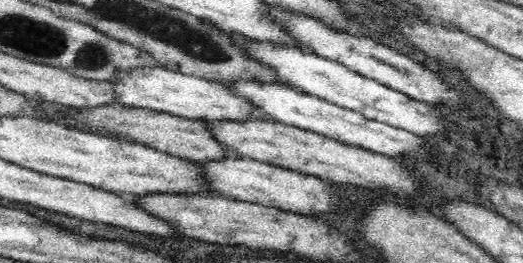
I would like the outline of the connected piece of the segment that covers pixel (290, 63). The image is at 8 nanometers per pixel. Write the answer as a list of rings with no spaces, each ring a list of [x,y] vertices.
[[[223,30],[228,36],[231,47],[237,47],[243,57],[249,61],[268,66],[274,72],[274,77],[281,84],[300,88],[305,94],[321,98],[341,106],[347,110],[354,110],[365,118],[383,122],[395,128],[408,130],[413,134],[434,135],[443,130],[439,126],[435,112],[429,110],[425,104],[409,98],[406,94],[391,90],[371,78],[365,78],[353,70],[349,70],[340,62],[320,58],[298,46],[284,46],[271,41],[259,41],[235,31]]]

